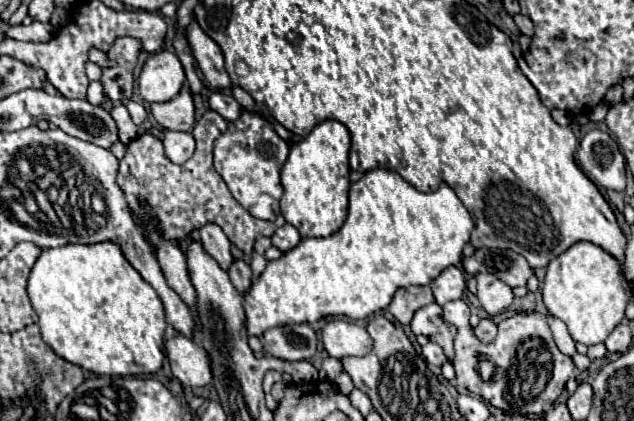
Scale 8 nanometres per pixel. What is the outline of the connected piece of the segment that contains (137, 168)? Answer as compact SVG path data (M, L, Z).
M207 110L192 130L196 141L195 154L185 164L173 164L165 152L163 142L153 134L141 134L129 142L129 152L121 160L117 184L121 186L131 208L139 204L139 200L147 200L149 206L155 208L159 230L169 240L189 238L195 228L207 222L215 222L223 228L227 238L245 254L253 252L253 242L261 236L271 236L275 232L275 224L267 220L259 220L251 216L229 192L223 178L217 174L213 166L213 142L227 130L227 120L213 110Z

